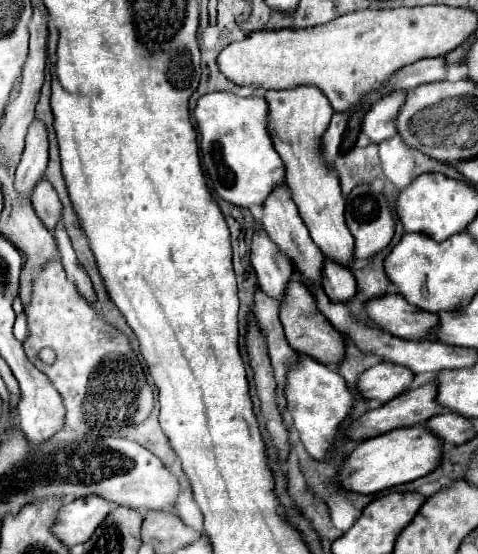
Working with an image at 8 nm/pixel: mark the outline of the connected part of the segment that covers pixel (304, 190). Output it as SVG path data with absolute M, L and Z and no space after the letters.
M296 86L290 90L268 90L266 102L270 106L270 132L276 152L286 166L286 186L292 192L292 200L304 224L310 230L314 244L322 250L324 258L352 268L354 264L354 238L344 222L344 198L340 194L340 182L326 168L318 152L318 140L328 128L334 114L328 98L316 86Z

